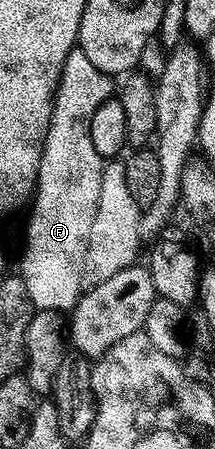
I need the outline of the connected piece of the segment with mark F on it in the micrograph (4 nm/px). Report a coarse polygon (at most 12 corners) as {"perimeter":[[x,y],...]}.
{"perimeter":[[65,59],[18,276],[36,310],[85,292],[112,74]]}

